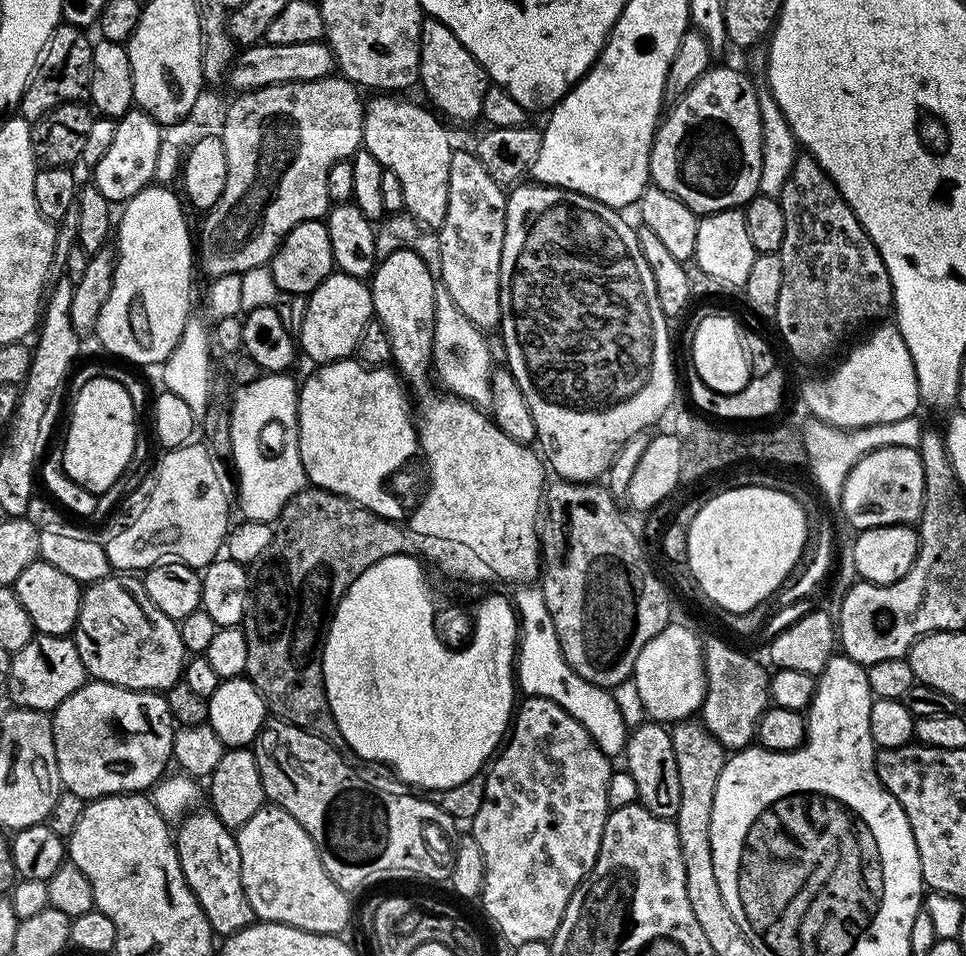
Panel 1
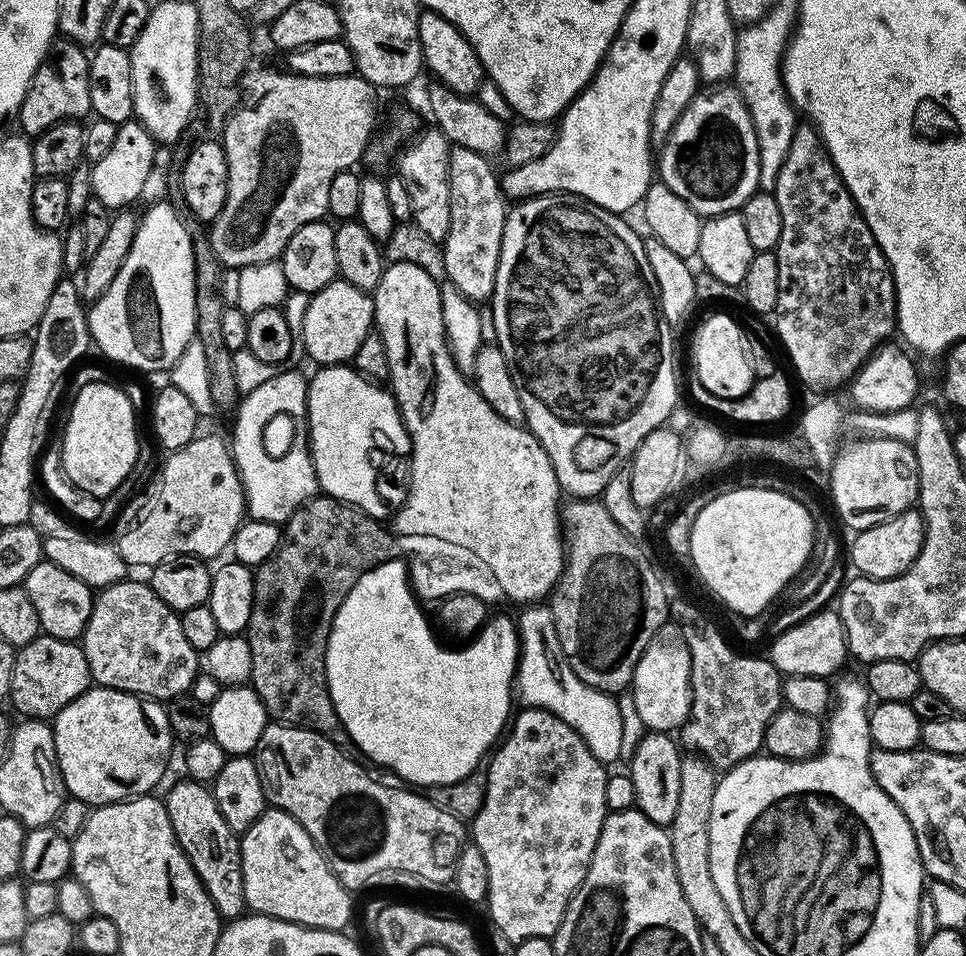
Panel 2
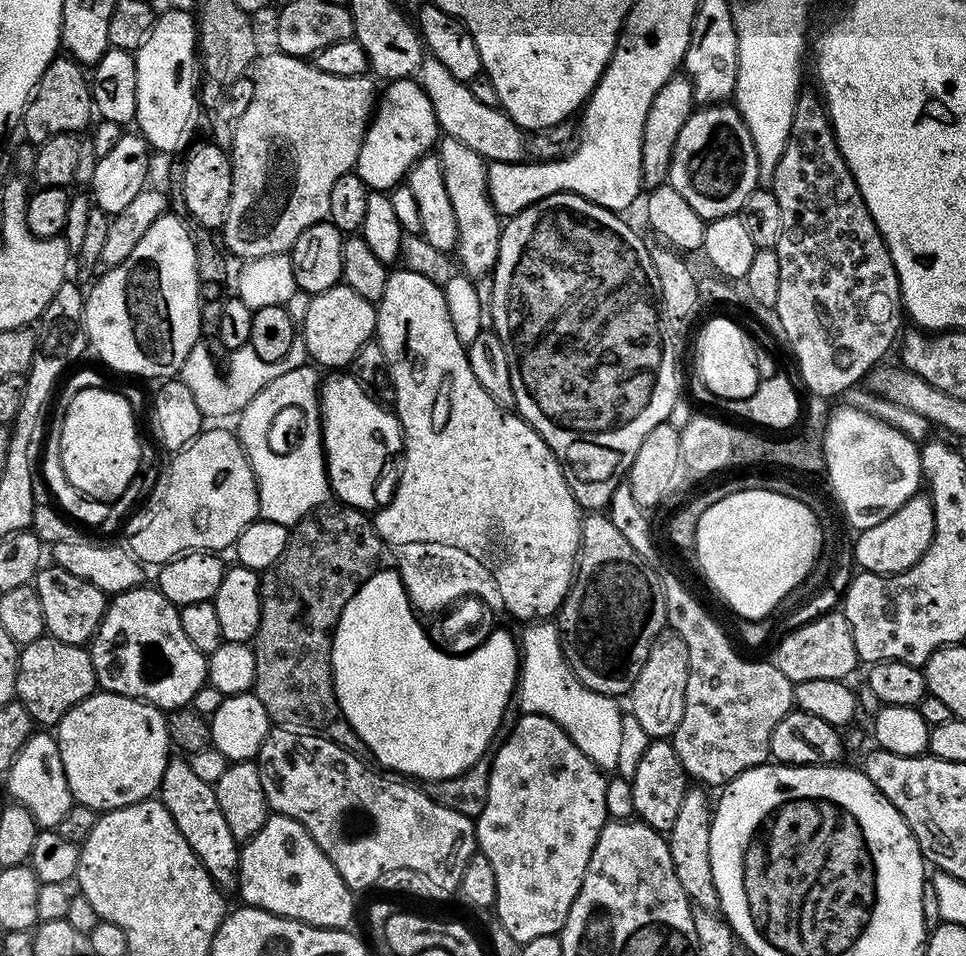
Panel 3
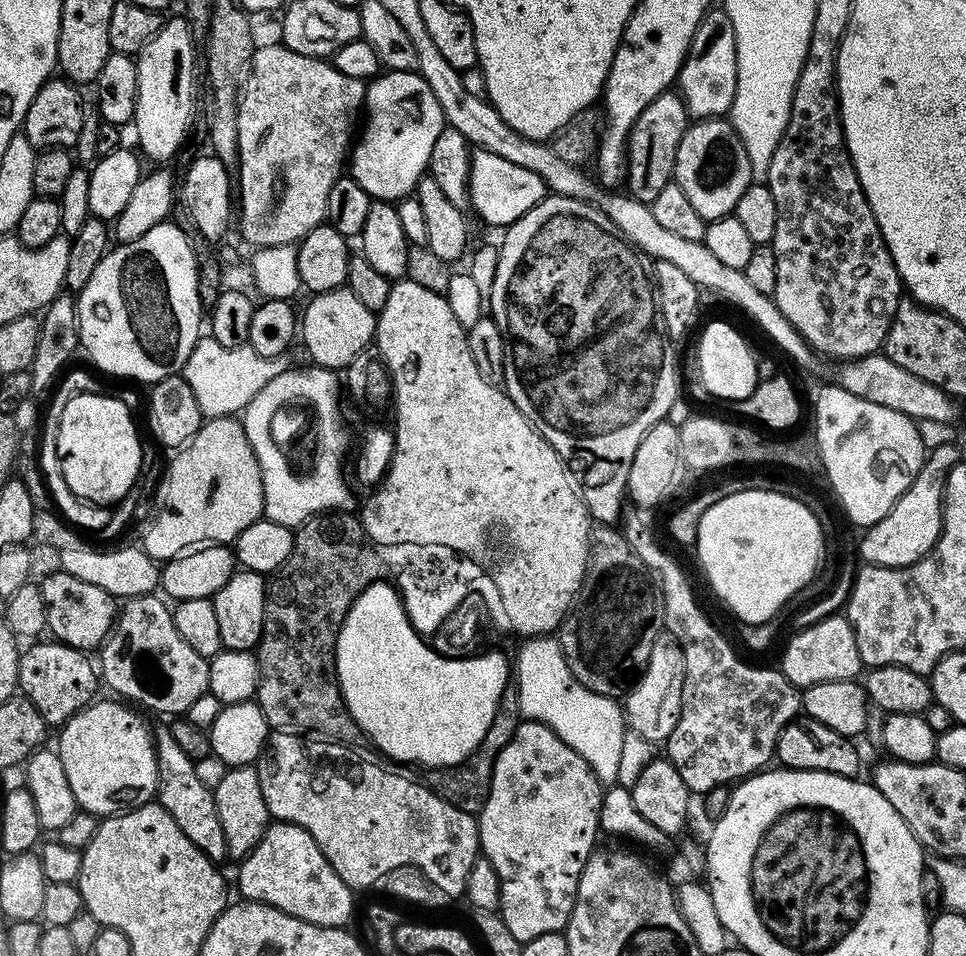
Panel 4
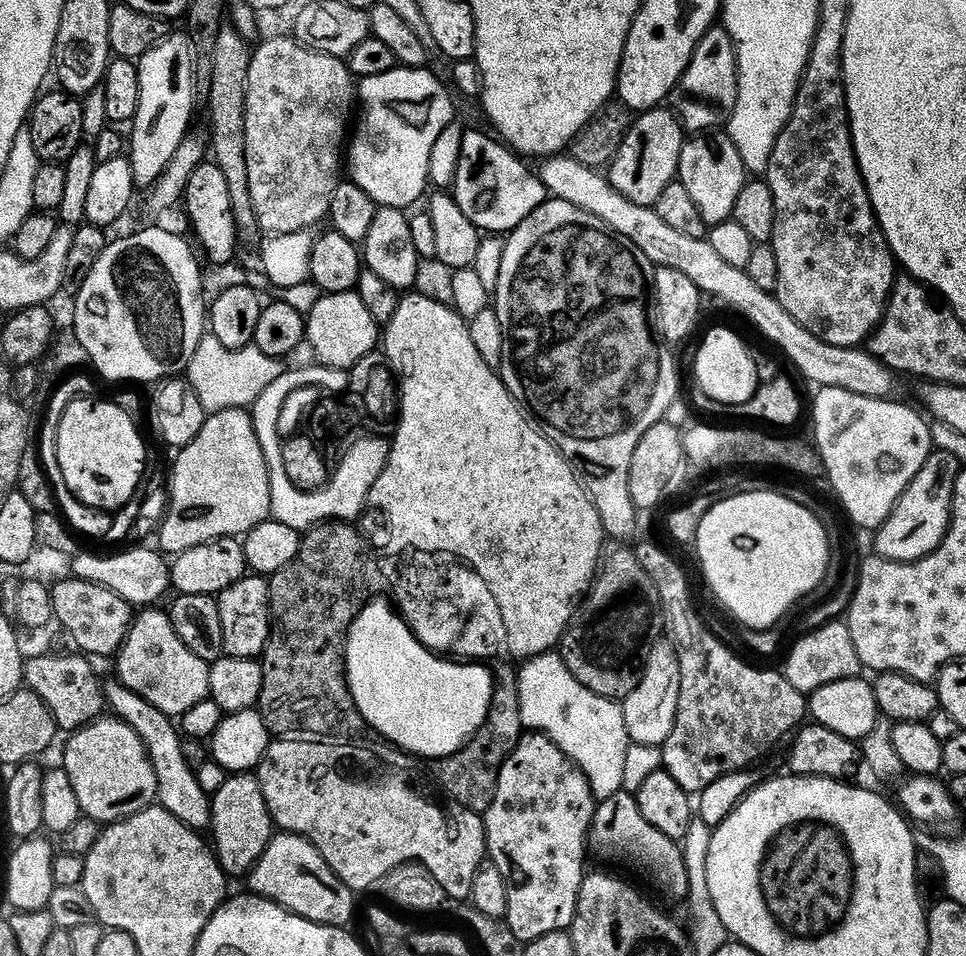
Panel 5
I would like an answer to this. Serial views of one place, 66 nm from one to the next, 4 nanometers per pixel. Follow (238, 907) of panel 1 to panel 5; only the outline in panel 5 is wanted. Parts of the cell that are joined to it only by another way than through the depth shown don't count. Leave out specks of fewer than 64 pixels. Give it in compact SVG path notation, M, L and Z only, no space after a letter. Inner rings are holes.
M115 678L105 679L104 703L107 711L115 716L117 720L126 722L144 747L144 753L148 755L150 766L154 770L156 779L156 800L159 807L170 810L178 822L197 830L204 830L212 823L212 802L209 793L198 786L196 769L191 768L182 754L183 739L174 723L173 717L167 716L158 706L143 700L134 690L120 683Z

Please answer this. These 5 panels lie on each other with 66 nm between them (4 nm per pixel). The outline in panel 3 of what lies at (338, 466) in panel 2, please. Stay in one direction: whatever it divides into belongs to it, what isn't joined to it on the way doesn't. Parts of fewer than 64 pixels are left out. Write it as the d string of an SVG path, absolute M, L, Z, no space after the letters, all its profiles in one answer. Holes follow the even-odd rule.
M332 374L323 381L320 390L320 419L324 425L324 461L328 463L328 482L330 492L341 504L349 504L352 508L372 510L377 507L376 479L384 468L384 463L392 455L401 451L404 433L400 430L400 421L395 411L383 408L376 400L367 396L365 385L356 381L351 374Z

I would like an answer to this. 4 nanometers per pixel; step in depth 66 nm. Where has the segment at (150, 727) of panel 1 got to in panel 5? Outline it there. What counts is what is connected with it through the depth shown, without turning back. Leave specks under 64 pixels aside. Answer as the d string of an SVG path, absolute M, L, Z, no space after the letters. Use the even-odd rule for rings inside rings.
M111 714L101 715L99 720L91 720L67 737L64 744L64 760L62 767L70 778L70 786L74 786L74 794L78 797L81 813L101 822L121 820L138 810L149 807L156 800L156 779L154 770L144 753L142 742L126 722L117 720Z

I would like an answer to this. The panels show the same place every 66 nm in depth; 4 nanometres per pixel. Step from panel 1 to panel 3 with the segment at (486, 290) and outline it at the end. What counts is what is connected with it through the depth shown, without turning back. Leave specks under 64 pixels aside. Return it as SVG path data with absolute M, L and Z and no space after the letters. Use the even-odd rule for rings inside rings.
M441 135L439 137L438 143L435 145L434 154L440 160L440 165L442 166L442 179L446 182L446 194L450 198L450 206L454 206L454 218L458 221L458 242L456 243L454 249L455 259L458 261L460 259L460 264L462 267L463 275L471 276L473 278L481 278L480 276L487 277L491 273L492 269L496 266L496 259L498 258L498 250L500 249L500 233L502 231L502 217L499 212L496 211L495 206L492 205L491 200L488 199L488 164L486 161L475 152L475 150L470 150L470 146L464 145L463 142L458 142L458 138L450 138L446 135Z

